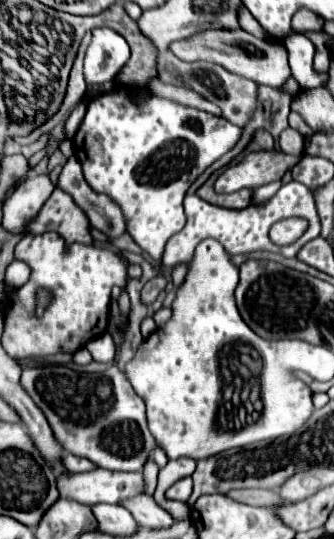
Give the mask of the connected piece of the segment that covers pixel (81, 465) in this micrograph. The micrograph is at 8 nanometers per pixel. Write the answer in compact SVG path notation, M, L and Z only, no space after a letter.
M66 454L66 456L62 458L62 464L66 464L66 468L68 468L70 472L74 472L74 474L78 474L78 472L90 472L90 470L96 468L94 464L90 464L90 460L78 458L78 456L74 456L74 454Z

